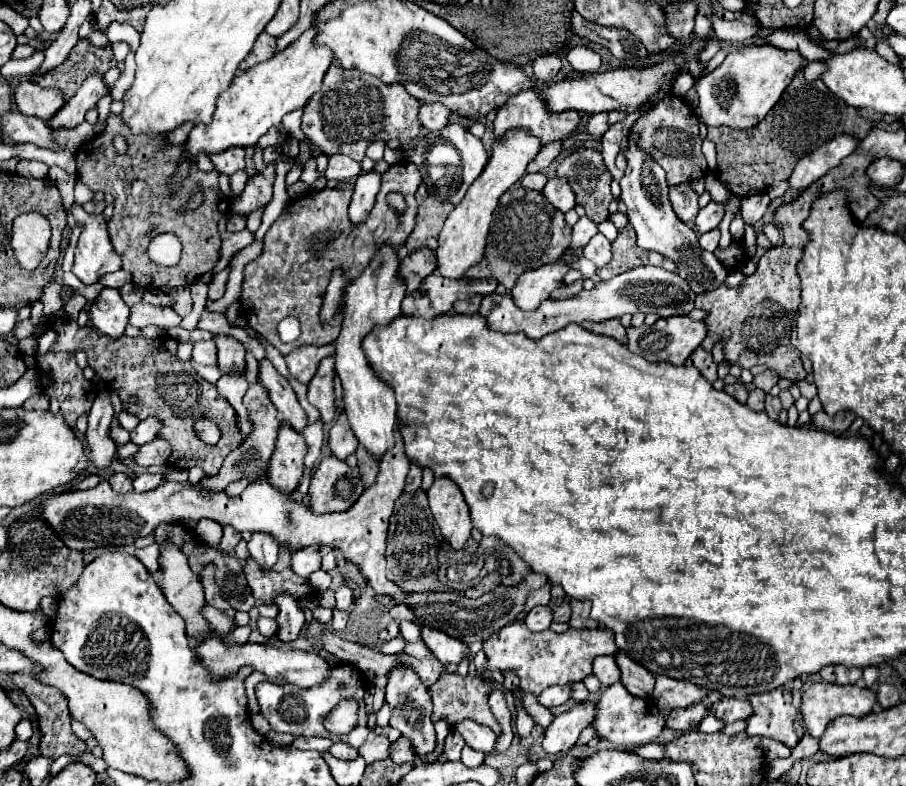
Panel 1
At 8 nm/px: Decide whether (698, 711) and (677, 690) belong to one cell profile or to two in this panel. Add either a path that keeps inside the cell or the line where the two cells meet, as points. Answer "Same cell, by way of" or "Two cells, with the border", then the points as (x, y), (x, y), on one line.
Two cells, with the border (666, 719), (669, 717), (669, 714), (674, 709), (684, 708), (688, 707), (688, 705), (702, 702)

